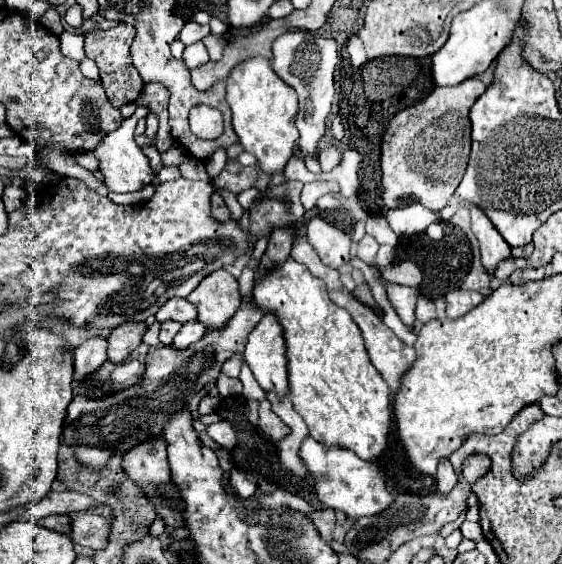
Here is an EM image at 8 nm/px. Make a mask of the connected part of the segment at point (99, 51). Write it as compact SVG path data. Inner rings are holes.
M119 23L117 27L111 27L105 31L101 31L101 29L89 31L85 35L85 55L97 63L101 83L103 83L105 93L113 107L123 107L127 103L135 103L143 89L143 81L129 57L129 47L131 47L133 39L135 39L135 29L133 29L133 25L127 25L127 23Z

